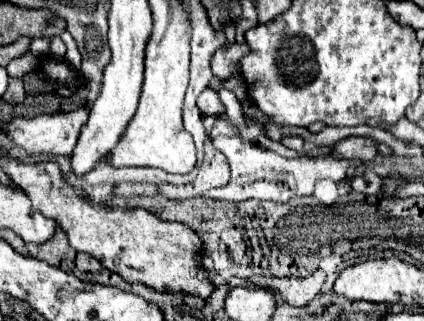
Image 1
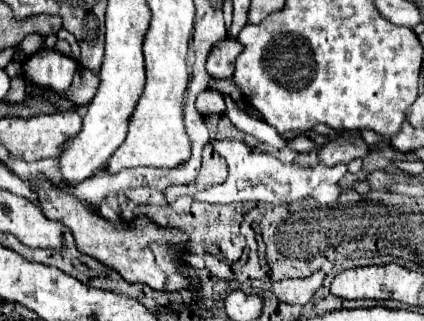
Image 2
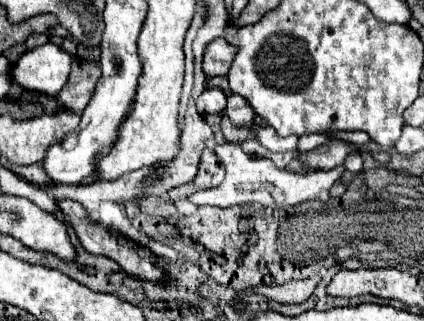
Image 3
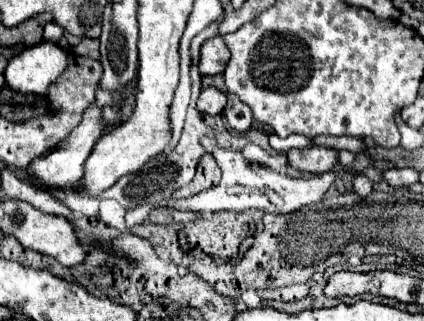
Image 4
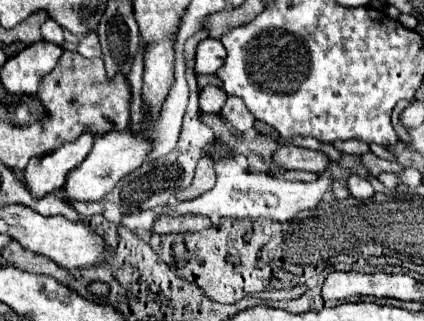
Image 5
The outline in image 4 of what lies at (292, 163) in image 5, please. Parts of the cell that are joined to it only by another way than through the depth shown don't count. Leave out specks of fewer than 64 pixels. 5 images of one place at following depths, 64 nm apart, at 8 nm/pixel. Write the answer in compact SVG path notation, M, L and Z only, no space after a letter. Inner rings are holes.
M302 148L302 150L290 150L288 154L288 164L306 170L310 174L324 174L330 172L338 164L338 150L334 148Z

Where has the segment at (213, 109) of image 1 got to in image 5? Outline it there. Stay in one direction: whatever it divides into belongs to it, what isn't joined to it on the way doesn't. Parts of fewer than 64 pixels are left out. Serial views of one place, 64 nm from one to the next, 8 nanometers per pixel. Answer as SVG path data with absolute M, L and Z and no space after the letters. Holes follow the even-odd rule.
M206 86L200 92L200 110L206 114L218 114L226 102L226 92L216 86Z

